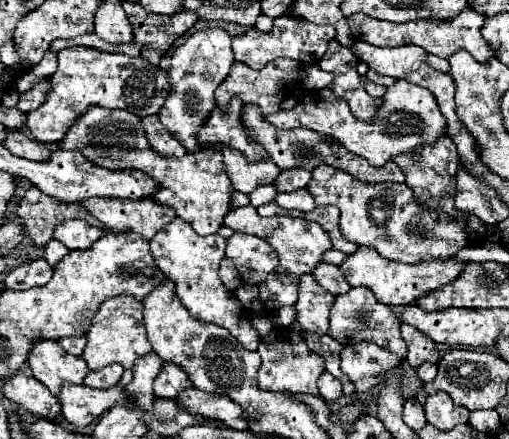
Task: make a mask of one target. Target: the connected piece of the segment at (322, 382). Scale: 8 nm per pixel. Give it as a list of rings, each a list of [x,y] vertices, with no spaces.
[[[323,371],[317,385],[319,385],[319,393],[323,395],[325,401],[335,401],[341,397],[341,381],[337,377],[333,377],[329,371]]]

